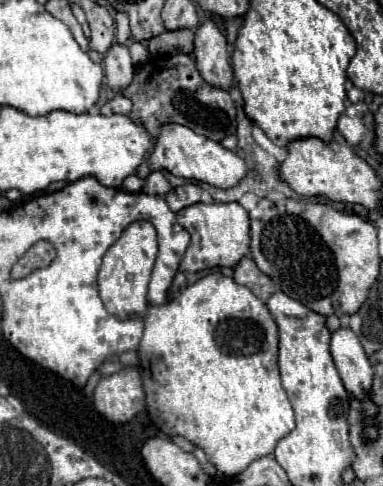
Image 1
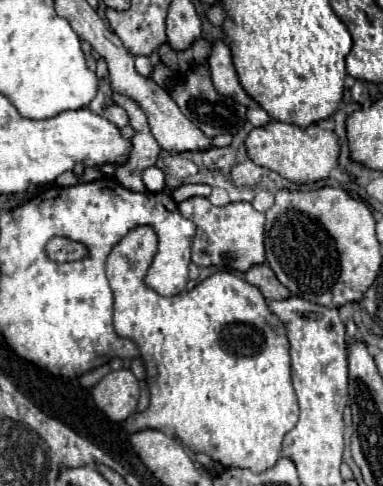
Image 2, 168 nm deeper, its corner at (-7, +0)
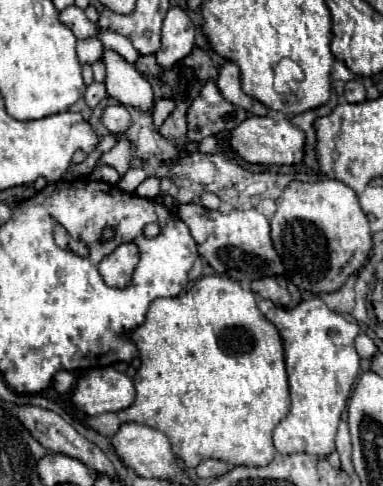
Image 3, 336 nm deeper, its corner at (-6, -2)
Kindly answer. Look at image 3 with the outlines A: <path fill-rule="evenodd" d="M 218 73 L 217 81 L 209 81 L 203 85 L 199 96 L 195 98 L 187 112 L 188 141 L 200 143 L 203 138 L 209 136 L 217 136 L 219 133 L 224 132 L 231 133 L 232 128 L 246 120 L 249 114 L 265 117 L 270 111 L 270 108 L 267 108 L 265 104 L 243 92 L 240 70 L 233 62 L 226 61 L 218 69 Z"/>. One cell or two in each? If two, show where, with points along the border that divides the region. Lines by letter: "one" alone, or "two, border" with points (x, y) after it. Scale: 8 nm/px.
A: two, border (216, 81), (216, 86), (221, 94), (232, 103), (242, 107), (248, 114)

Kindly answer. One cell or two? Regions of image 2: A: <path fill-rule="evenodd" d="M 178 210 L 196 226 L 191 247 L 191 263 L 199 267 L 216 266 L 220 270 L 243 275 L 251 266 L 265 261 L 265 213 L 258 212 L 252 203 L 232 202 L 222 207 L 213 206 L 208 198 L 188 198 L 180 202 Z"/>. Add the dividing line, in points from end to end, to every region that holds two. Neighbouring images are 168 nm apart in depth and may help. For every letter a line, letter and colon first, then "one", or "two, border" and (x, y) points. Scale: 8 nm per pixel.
A: one

